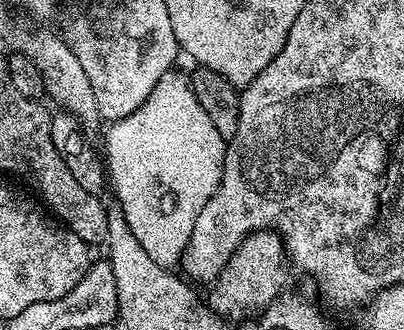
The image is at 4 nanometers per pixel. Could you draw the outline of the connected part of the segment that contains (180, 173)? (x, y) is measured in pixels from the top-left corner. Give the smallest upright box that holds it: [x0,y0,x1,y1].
[103,72,227,263]

